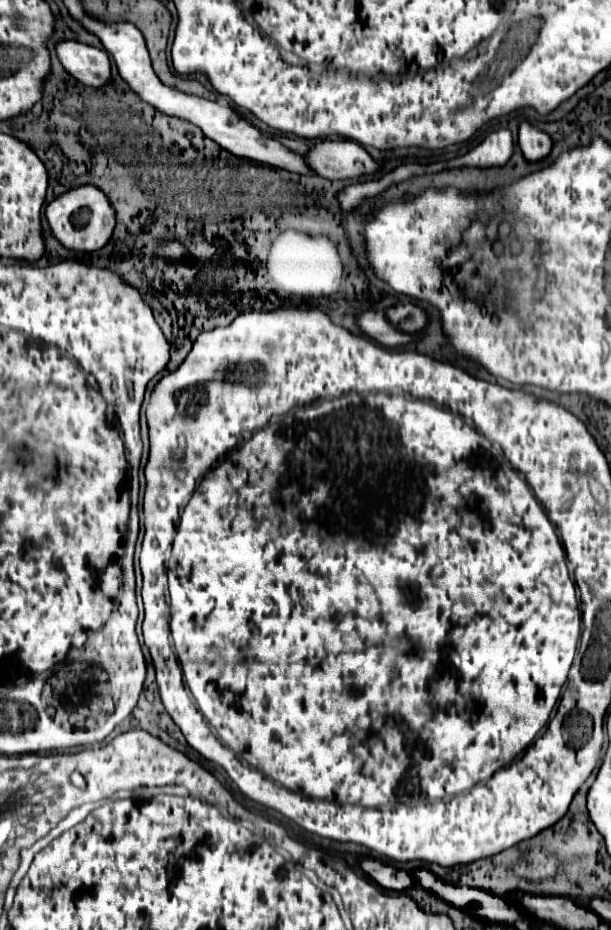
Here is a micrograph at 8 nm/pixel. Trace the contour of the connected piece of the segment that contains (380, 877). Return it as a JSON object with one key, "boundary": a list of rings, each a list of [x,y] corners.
{"boundary":[[[362,859],[360,867],[384,889],[392,891],[408,891],[414,887],[414,877],[408,871],[400,871],[392,865],[384,865],[378,859]]]}

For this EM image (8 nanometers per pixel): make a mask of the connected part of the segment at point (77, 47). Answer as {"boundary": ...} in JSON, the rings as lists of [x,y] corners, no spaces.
{"boundary":[[[64,39],[56,43],[56,55],[64,69],[84,85],[100,87],[110,81],[110,59],[102,49]]]}

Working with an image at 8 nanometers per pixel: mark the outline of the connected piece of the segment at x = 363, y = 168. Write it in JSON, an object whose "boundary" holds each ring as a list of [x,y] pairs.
{"boundary":[[[348,139],[320,141],[304,157],[312,173],[324,179],[356,179],[364,173],[374,173],[378,163],[366,153],[364,147]]]}

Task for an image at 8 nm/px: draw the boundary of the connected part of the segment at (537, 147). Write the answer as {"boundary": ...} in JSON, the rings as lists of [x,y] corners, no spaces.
{"boundary":[[[522,121],[520,123],[520,135],[518,135],[518,145],[528,161],[540,161],[544,159],[550,149],[552,149],[552,139],[548,133],[538,129],[536,125]]]}

